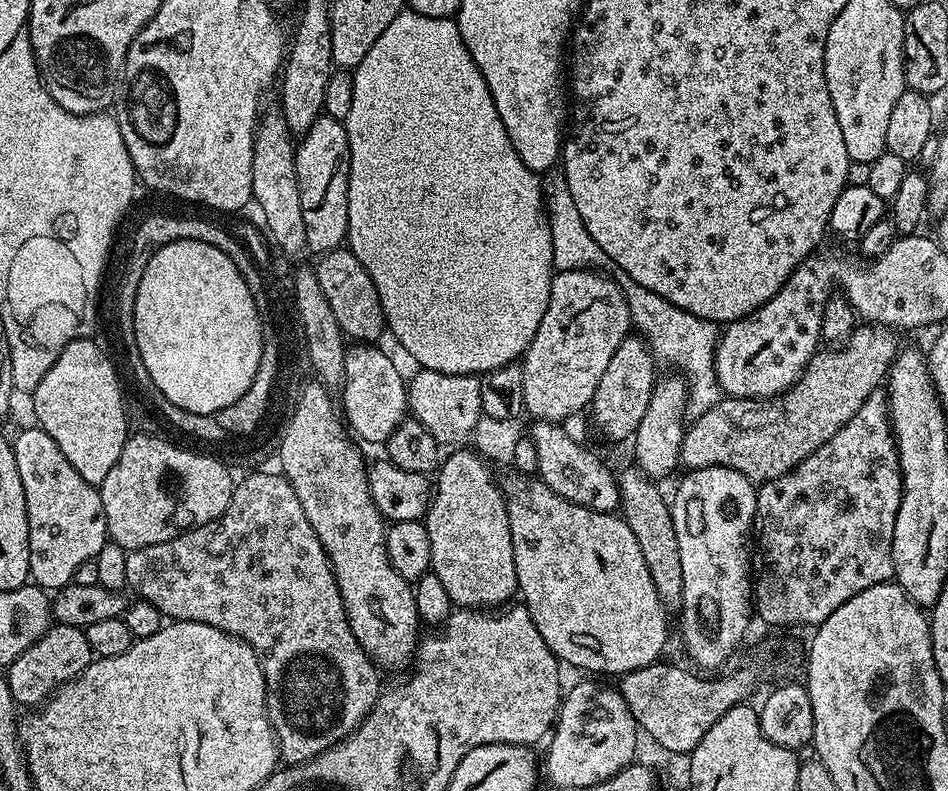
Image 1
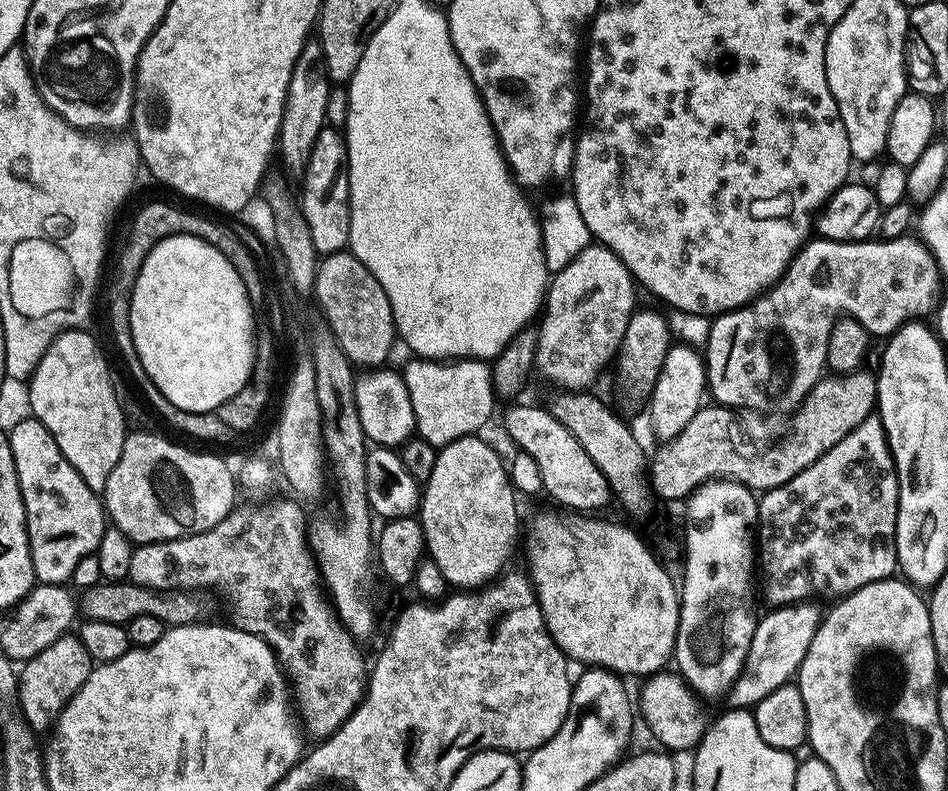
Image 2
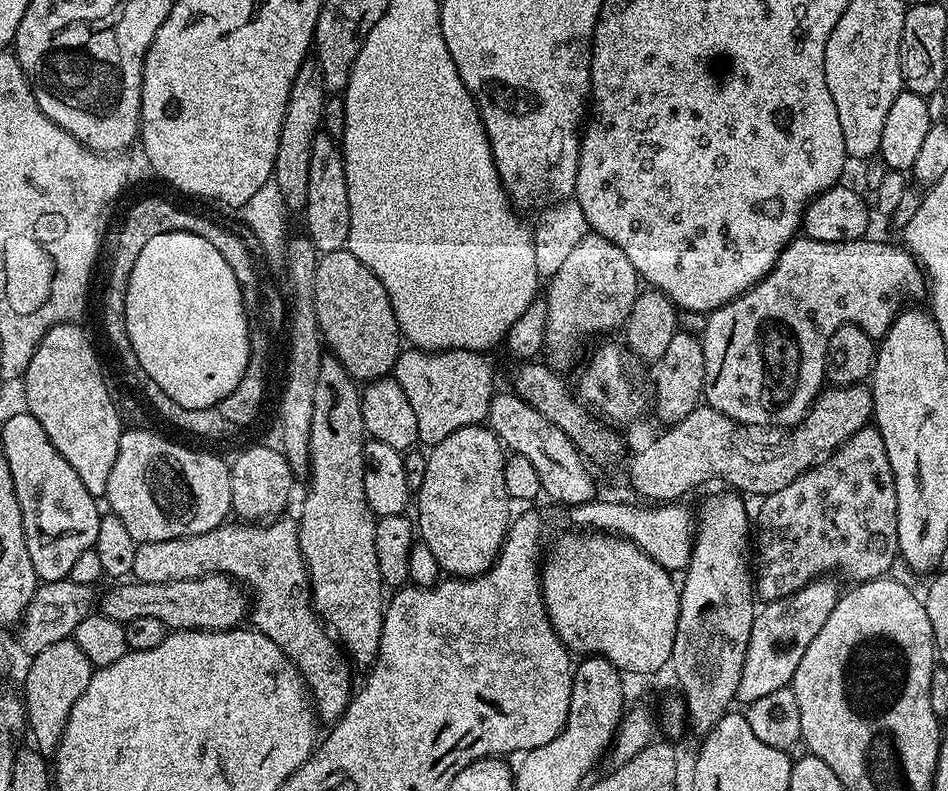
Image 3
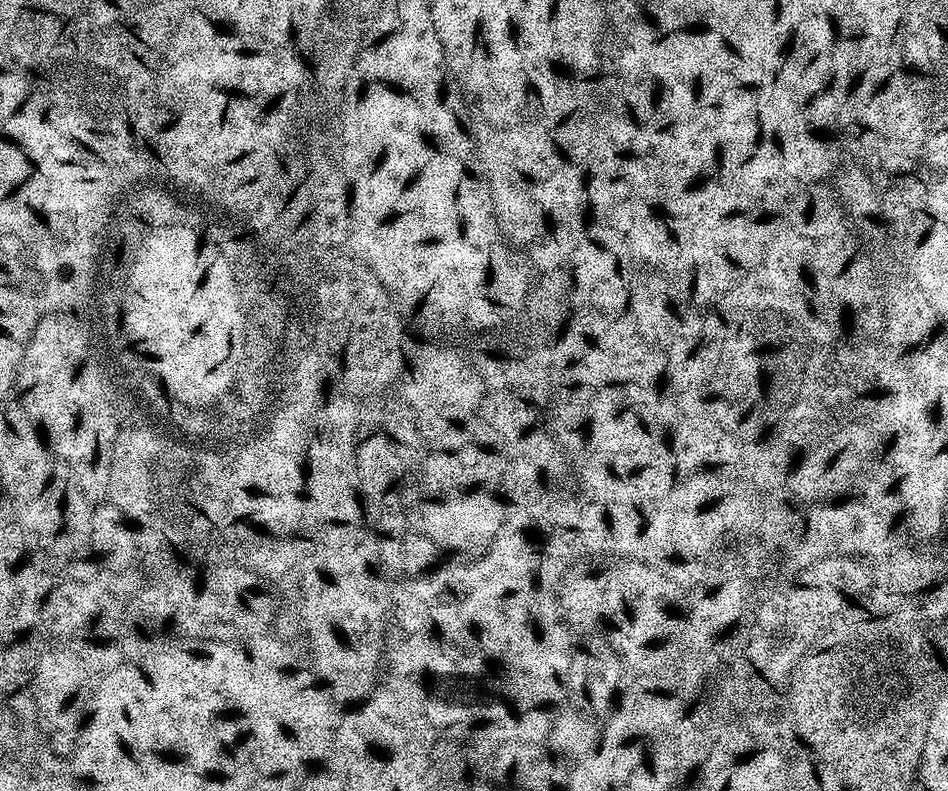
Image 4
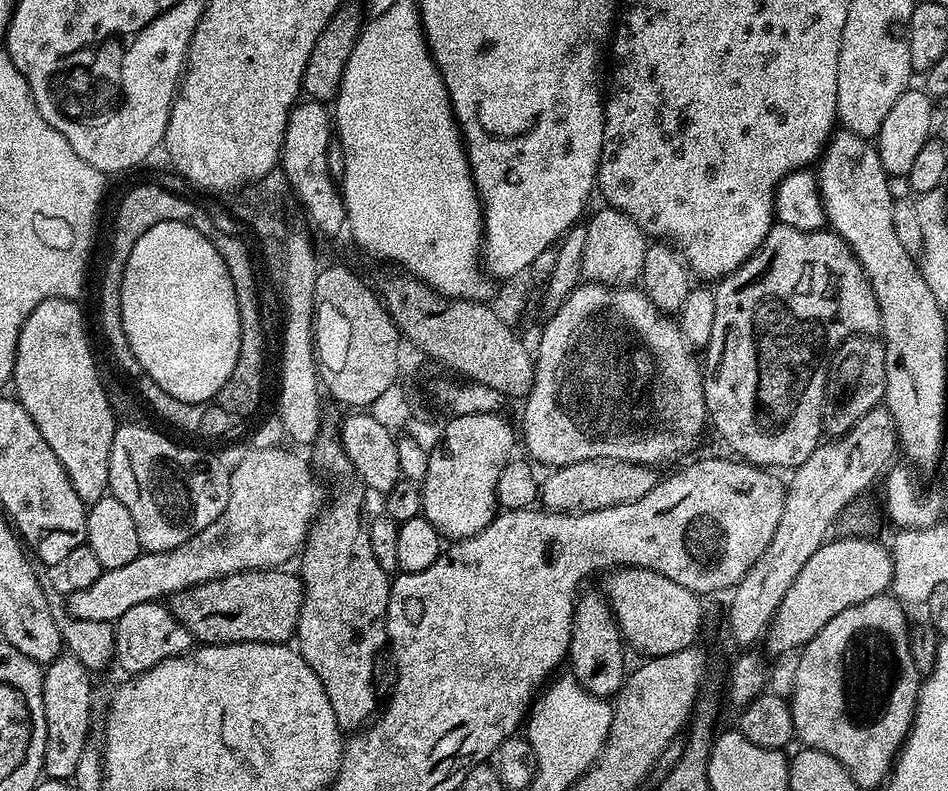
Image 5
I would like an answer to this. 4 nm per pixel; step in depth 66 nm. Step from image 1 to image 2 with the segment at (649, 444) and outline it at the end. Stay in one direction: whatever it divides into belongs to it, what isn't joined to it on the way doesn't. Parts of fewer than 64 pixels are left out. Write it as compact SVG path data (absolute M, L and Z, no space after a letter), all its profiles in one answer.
M683 342L669 347L666 358L662 362L662 370L658 374L658 382L652 391L652 399L647 401L648 420L652 423L652 432L660 442L672 440L682 430L686 430L686 422L698 414L702 407L703 396L706 396L708 374L706 360L700 356L695 347Z

